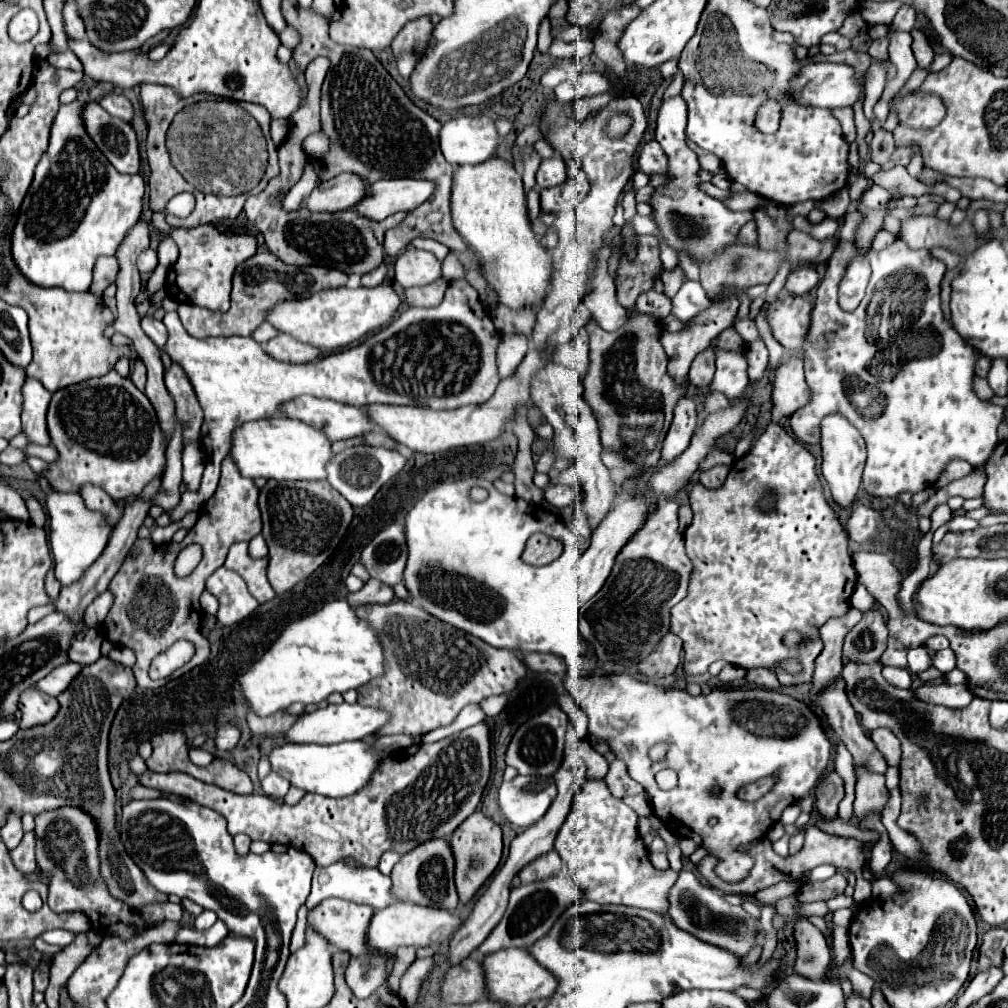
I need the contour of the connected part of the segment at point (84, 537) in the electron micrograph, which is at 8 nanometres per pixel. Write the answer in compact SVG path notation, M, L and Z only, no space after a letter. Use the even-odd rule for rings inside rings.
M51 492L45 494L45 504L47 504L47 514L49 514L49 528L51 528L51 552L55 560L55 576L57 580L67 586L75 580L79 580L89 568L99 554L103 552L111 528L105 524L103 516L99 512L89 512L81 500L79 494L61 494L61 492Z

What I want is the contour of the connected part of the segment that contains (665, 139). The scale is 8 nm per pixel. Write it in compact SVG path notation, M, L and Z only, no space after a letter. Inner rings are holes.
M681 96L663 102L657 118L655 140L661 144L669 160L669 170L667 170L669 184L655 188L649 206L653 208L651 218L657 224L665 244L677 250L677 254L689 254L691 258L695 258L695 262L701 262L701 260L713 260L713 252L717 252L717 248L725 248L725 244L735 244L741 226L749 222L753 214L733 212L723 202L711 198L707 192L701 190L701 178L699 178L701 164L697 154L687 146L685 120L687 120L687 108Z

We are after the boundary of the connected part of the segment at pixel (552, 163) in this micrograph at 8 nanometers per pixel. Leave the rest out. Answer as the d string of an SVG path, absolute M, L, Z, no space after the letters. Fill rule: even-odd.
M553 156L541 162L537 170L537 188L545 190L551 186L559 186L567 180L567 164L561 156Z

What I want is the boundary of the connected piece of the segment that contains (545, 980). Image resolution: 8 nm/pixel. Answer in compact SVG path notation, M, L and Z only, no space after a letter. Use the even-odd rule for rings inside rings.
M507 948L495 952L493 956L485 956L483 968L489 984L489 998L505 1002L509 1006L523 1006L531 1000L549 998L557 990L557 978L547 968L541 968L541 964L533 960L527 948Z

